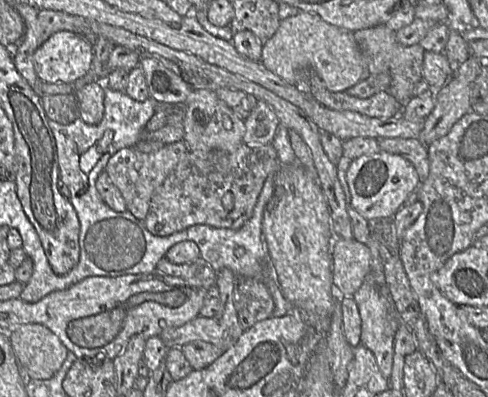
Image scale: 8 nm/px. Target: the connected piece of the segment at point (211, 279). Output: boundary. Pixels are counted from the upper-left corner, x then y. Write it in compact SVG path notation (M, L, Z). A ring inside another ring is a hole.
M162 258L158 261L155 271L178 277L193 287L207 291L214 290L217 279L217 272L201 258L184 264L174 264Z

